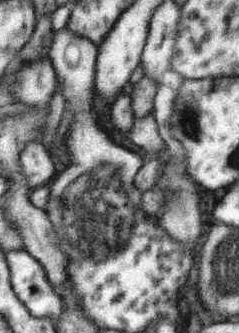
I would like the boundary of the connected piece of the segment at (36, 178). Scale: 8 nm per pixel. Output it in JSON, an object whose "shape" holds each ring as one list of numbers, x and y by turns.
{"shape":[[31,141,21,152,21,169,29,187,48,185,60,172,61,166,52,157,45,145]]}

